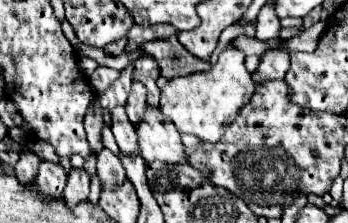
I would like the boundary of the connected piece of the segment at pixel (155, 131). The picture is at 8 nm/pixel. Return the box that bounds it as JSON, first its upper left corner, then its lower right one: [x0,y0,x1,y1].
[135,108,187,164]

